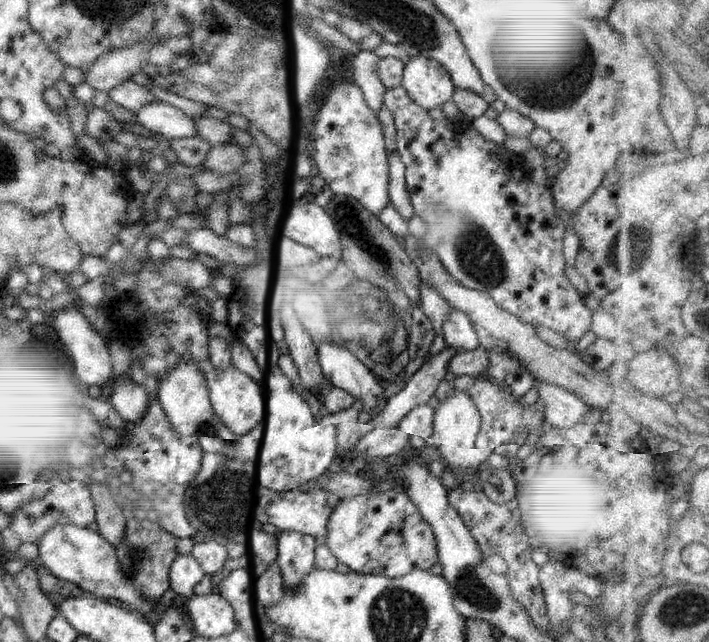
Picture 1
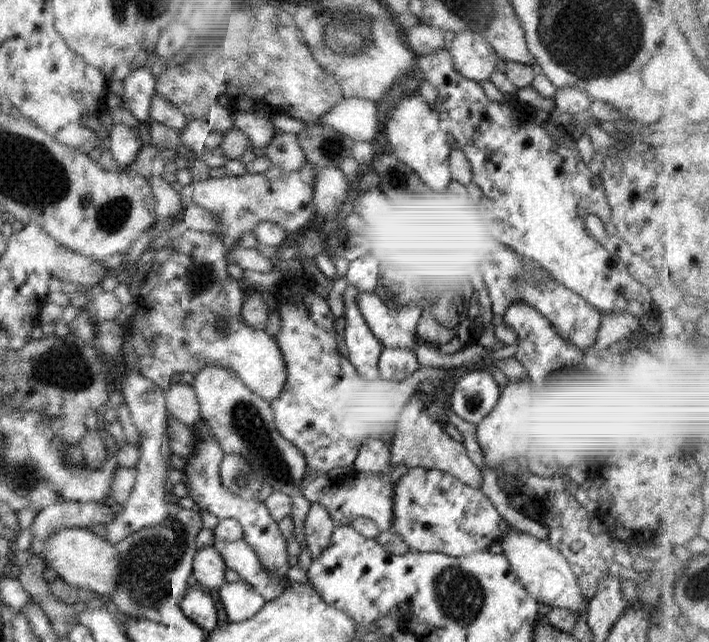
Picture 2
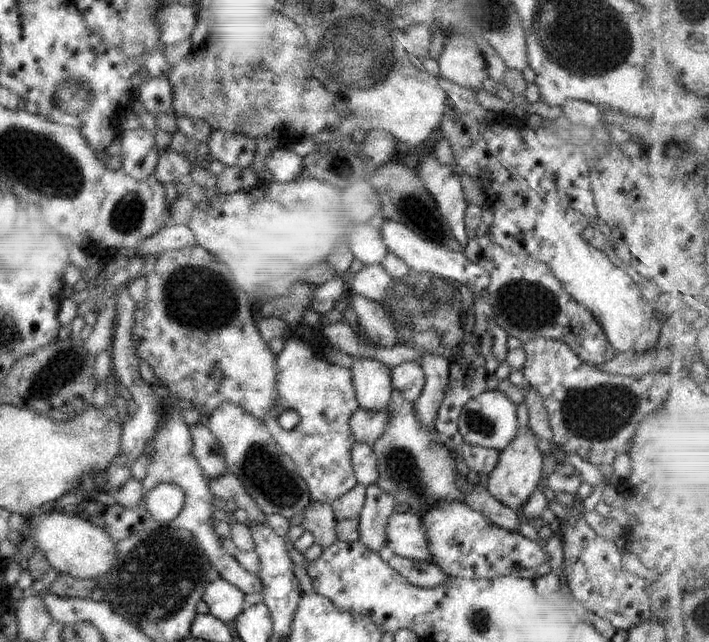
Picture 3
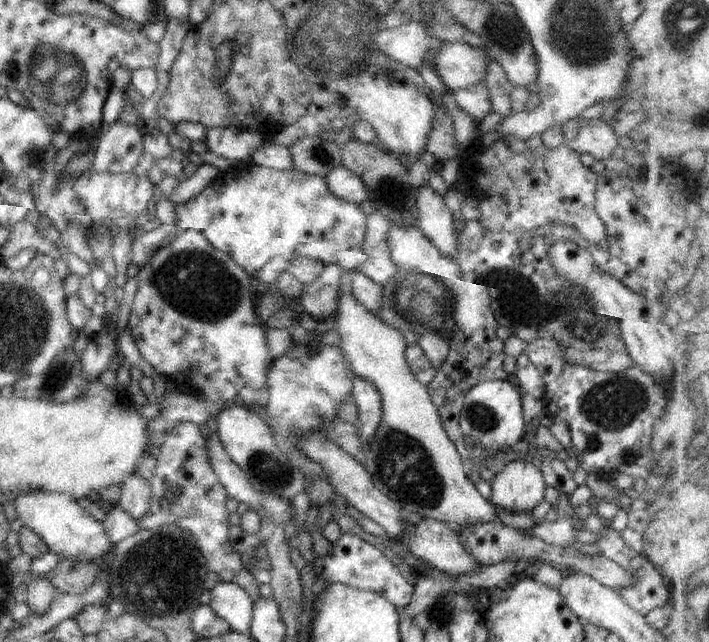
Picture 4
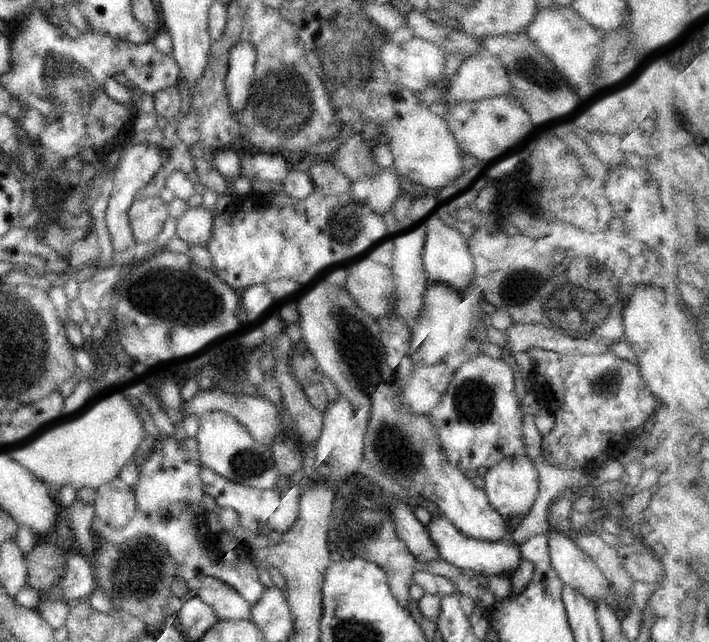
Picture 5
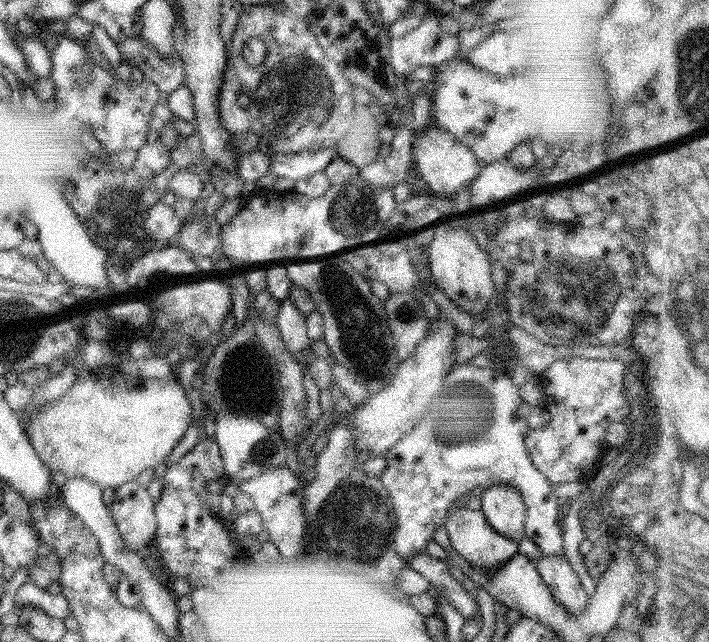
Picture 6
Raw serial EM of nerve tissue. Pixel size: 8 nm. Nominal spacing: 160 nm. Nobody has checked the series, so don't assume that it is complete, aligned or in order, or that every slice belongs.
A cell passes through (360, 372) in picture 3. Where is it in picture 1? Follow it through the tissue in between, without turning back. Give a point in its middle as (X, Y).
(302, 349)

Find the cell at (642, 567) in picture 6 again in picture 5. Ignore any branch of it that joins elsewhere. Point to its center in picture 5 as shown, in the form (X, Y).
(455, 547)

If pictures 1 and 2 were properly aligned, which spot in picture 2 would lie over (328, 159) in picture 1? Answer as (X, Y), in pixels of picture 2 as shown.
(381, 132)

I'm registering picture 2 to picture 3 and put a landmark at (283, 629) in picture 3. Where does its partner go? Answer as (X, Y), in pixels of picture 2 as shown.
(274, 607)

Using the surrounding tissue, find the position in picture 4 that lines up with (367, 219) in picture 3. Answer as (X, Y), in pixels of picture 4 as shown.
(344, 208)

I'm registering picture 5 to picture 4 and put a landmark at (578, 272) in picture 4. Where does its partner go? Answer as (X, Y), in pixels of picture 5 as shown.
(593, 258)

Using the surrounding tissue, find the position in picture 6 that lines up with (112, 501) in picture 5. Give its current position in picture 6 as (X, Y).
(124, 497)

